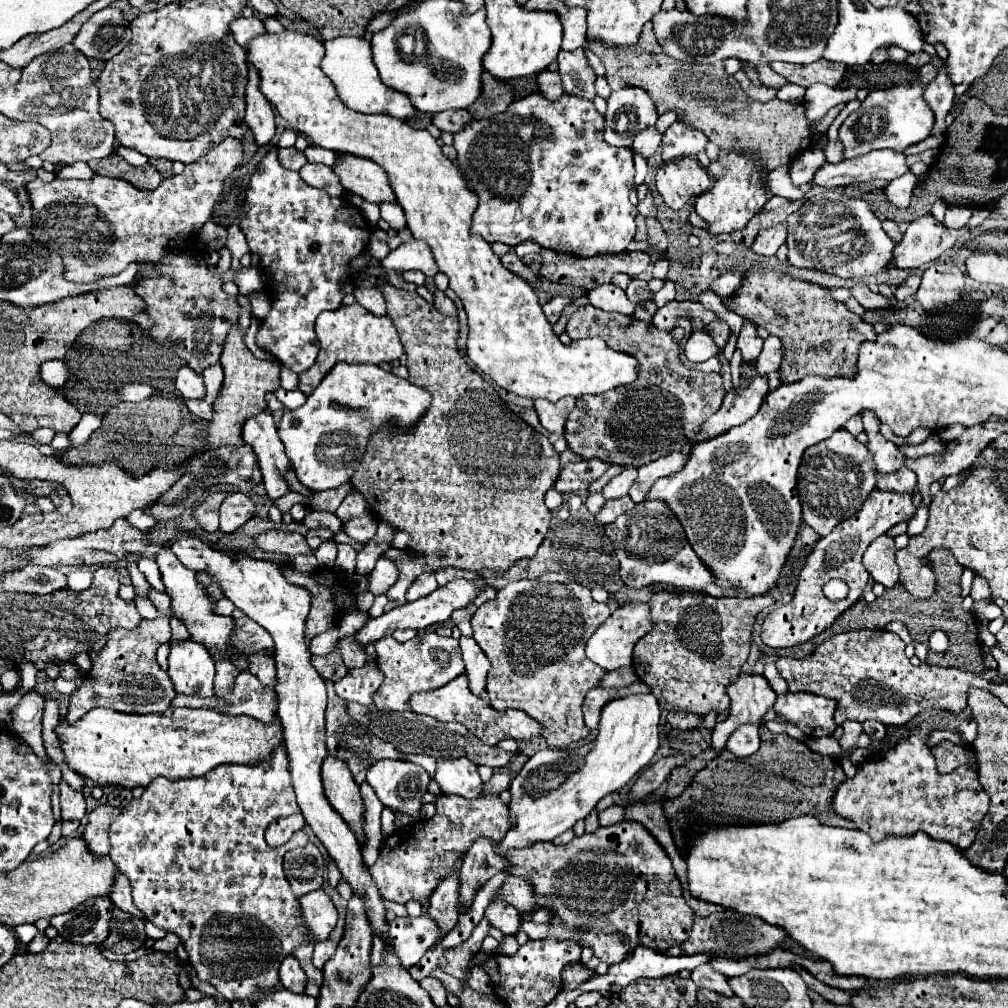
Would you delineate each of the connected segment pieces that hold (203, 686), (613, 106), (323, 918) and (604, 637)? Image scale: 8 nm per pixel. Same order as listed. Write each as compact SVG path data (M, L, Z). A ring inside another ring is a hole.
M187 639L181 643L171 643L167 673L177 693L197 697L213 695L215 661L209 651L205 651L205 645L197 641Z
M639 87L613 91L605 111L605 143L613 147L631 147L635 135L653 127L657 111L649 93Z
M319 889L301 897L299 901L303 911L303 921L313 931L315 939L317 941L328 939L337 924L337 909L330 896L323 889Z
M627 601L619 605L609 619L593 633L593 637L587 643L587 657L603 667L605 671L615 671L619 667L631 667L631 657L633 657L633 647L635 643L649 633L653 627L651 623L650 606L641 601Z

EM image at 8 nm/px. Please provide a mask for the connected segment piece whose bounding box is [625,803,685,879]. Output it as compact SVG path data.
M631 803L625 807L625 819L643 823L643 827L647 827L647 831L659 841L659 845L665 849L665 853L673 861L677 875L683 879L685 877L685 861L677 853L677 845L669 831L669 823L665 819L663 807L659 803Z

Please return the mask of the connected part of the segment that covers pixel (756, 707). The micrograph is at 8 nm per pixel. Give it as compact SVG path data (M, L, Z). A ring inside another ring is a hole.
M739 675L729 687L731 709L727 721L721 721L713 729L713 749L723 749L727 737L741 725L753 723L763 725L765 713L775 703L775 691L769 687L767 679L761 675Z

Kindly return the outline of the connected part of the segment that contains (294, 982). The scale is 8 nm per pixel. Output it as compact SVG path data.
M289 955L283 959L281 969L279 969L279 981L285 989L293 991L293 993L305 993L305 985L307 985L307 977L299 965L299 961Z

